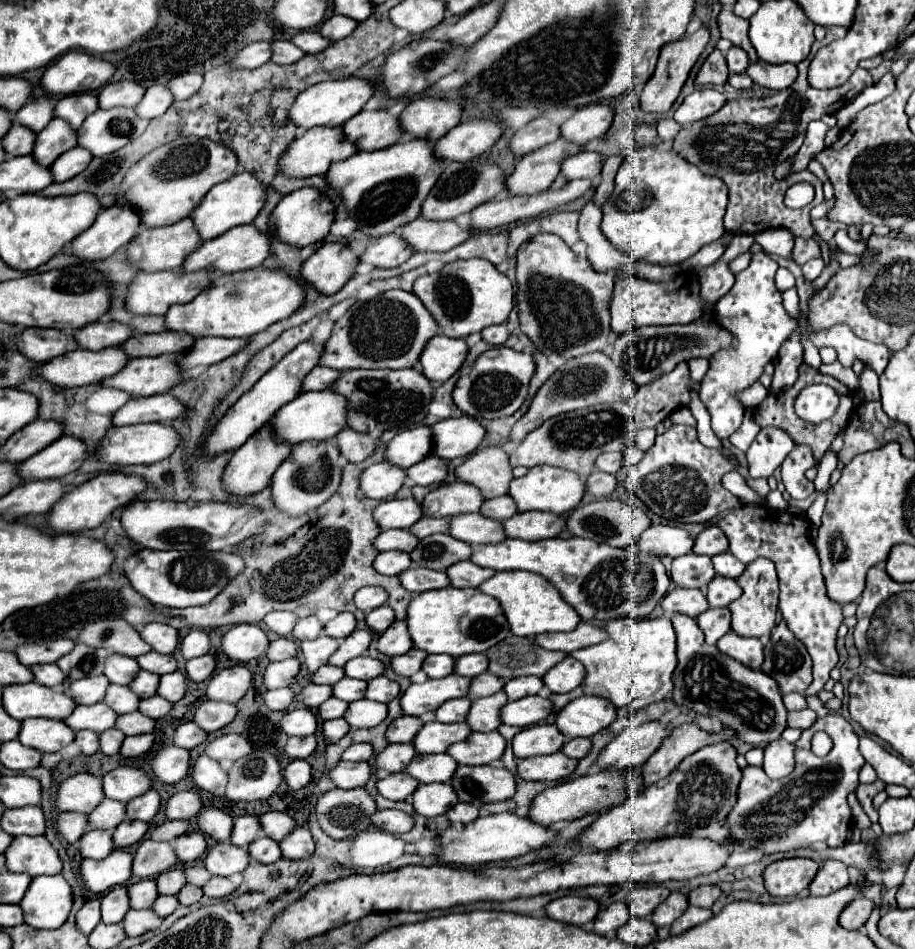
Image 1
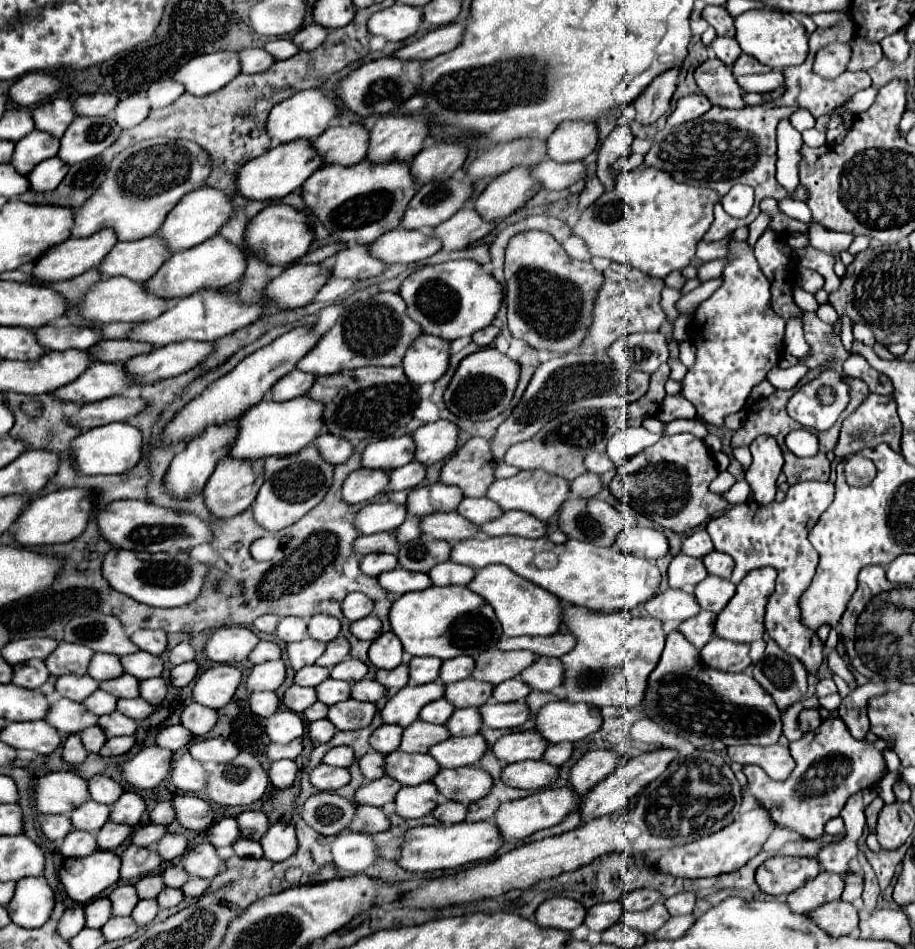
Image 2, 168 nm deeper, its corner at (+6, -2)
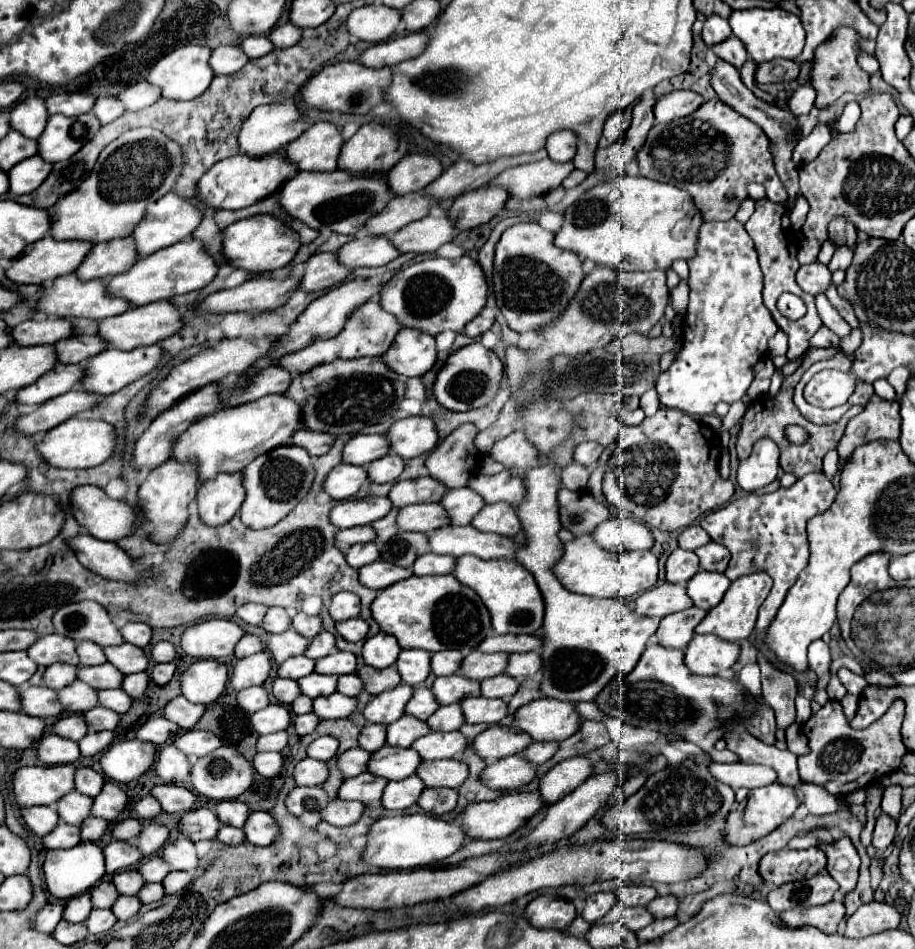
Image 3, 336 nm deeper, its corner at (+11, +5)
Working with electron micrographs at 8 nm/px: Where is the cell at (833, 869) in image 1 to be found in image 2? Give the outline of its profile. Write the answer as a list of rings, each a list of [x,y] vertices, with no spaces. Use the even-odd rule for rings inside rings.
[[[821,872],[817,878],[809,880],[805,886],[797,888],[787,896],[793,912],[811,912],[827,902],[841,898],[843,878],[833,872]]]

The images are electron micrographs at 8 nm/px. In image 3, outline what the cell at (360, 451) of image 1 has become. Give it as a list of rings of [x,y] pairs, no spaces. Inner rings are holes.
[[[300,427],[294,437],[290,437],[292,445],[298,445],[298,447],[304,447],[312,457],[320,457],[320,455],[326,455],[334,443],[334,439],[328,435],[328,433],[314,433],[306,427]]]

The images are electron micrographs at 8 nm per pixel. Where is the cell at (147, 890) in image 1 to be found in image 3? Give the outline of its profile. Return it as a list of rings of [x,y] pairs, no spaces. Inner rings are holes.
[[[110,881],[98,883],[90,895],[92,895],[92,907],[100,907],[100,909],[112,907],[114,901],[118,899],[118,891],[116,891],[114,883],[110,883]]]

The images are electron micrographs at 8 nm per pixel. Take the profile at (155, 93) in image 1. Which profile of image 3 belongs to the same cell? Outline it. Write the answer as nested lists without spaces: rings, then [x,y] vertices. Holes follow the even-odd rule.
[[[100,97],[92,109],[92,113],[98,117],[100,125],[106,125],[110,121],[114,121],[116,117],[124,115],[124,107],[118,101],[118,97]]]

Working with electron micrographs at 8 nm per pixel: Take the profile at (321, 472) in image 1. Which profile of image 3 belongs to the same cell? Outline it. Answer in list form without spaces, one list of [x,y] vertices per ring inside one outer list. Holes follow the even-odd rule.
[[[278,447],[262,457],[256,457],[242,471],[242,485],[246,489],[246,499],[240,507],[240,519],[250,529],[266,529],[284,519],[298,501],[306,497],[314,481],[314,461],[302,447]]]

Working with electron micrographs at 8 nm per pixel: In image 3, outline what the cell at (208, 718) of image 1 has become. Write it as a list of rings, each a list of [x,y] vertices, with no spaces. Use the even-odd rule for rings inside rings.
[[[178,695],[170,699],[168,705],[164,707],[164,717],[168,721],[174,721],[182,729],[192,729],[198,723],[198,719],[204,715],[204,709],[206,709],[204,705],[190,703],[186,697]]]

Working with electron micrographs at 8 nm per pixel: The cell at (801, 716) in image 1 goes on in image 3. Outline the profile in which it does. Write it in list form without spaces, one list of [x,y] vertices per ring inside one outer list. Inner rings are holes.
[[[817,639],[809,645],[807,653],[809,666],[817,675],[816,688],[825,689],[831,678],[829,647],[822,639]]]

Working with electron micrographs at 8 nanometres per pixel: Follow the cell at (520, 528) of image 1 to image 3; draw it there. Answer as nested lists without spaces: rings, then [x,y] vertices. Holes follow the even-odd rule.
[[[510,503],[484,505],[474,517],[472,527],[476,527],[478,531],[490,531],[490,533],[498,533],[504,537],[514,537],[522,529],[516,517],[514,505]]]

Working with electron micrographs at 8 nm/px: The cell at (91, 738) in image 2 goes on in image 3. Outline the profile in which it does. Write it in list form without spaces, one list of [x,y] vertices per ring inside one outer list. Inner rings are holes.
[[[64,715],[52,725],[52,733],[70,739],[70,741],[80,741],[88,733],[88,727],[82,715]]]

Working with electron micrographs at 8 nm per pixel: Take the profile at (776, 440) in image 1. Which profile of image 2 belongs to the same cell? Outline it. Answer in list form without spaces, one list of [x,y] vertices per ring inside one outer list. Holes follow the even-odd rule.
[[[757,436],[751,444],[753,462],[747,468],[745,480],[751,486],[753,498],[759,504],[771,504],[775,500],[775,482],[783,468],[783,454],[777,440],[771,436]]]

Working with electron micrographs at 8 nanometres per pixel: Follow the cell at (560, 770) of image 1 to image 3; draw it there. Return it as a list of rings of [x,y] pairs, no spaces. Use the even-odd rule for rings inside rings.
[[[520,755],[498,759],[482,771],[482,783],[490,789],[512,791],[534,779],[534,767]]]

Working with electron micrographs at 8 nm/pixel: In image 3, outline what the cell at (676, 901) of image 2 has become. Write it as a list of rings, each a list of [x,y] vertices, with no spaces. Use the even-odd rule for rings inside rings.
[[[666,895],[666,897],[656,897],[654,901],[650,901],[650,905],[646,907],[654,919],[662,919],[662,917],[672,917],[678,909],[678,899],[672,897],[672,895]]]

